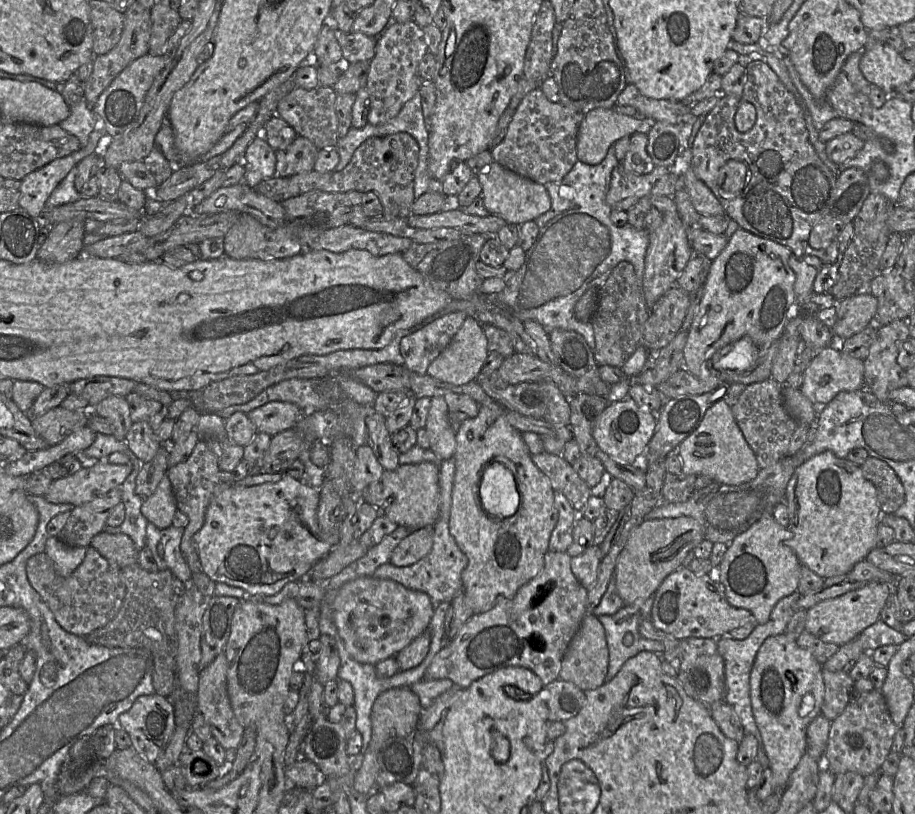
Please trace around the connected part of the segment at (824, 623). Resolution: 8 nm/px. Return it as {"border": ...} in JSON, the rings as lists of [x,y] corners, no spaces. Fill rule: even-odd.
{"border":[[[871,583],[841,596],[821,601],[806,610],[805,630],[823,642],[842,646],[858,638],[864,629],[880,619],[880,613],[892,592],[893,585]]]}

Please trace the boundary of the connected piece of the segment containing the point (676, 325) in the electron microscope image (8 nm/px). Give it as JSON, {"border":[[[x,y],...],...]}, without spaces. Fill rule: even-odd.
{"border":[[[611,145],[605,158],[599,164],[588,165],[578,160],[560,181],[544,184],[551,199],[551,207],[534,220],[539,229],[538,235],[533,245],[526,251],[524,263],[505,282],[503,290],[490,293],[489,296],[496,296],[497,300],[507,306],[520,321],[538,322],[547,333],[555,329],[579,333],[593,350],[594,359],[598,365],[621,368],[639,346],[647,349],[647,363],[650,357],[648,351],[659,351],[675,337],[681,329],[689,308],[690,295],[681,287],[674,285],[654,304],[644,325],[638,323],[637,307],[640,302],[640,287],[641,301],[645,302],[642,283],[649,232],[645,229],[636,229],[628,222],[622,227],[617,227],[610,220],[612,208],[606,202],[606,194],[611,173],[618,164],[615,146]],[[591,287],[598,288],[597,308],[591,321],[581,322],[575,318],[574,306]]]}

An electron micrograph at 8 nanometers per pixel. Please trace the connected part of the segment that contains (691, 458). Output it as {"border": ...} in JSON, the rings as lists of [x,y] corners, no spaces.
{"border":[[[717,401],[705,413],[697,429],[677,447],[682,472],[686,475],[707,476],[713,482],[735,486],[753,480],[759,472],[754,452],[739,429],[731,406]]]}

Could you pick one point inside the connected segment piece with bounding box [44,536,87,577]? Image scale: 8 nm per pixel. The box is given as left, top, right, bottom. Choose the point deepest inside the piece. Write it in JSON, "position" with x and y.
{"position":[65,558]}

